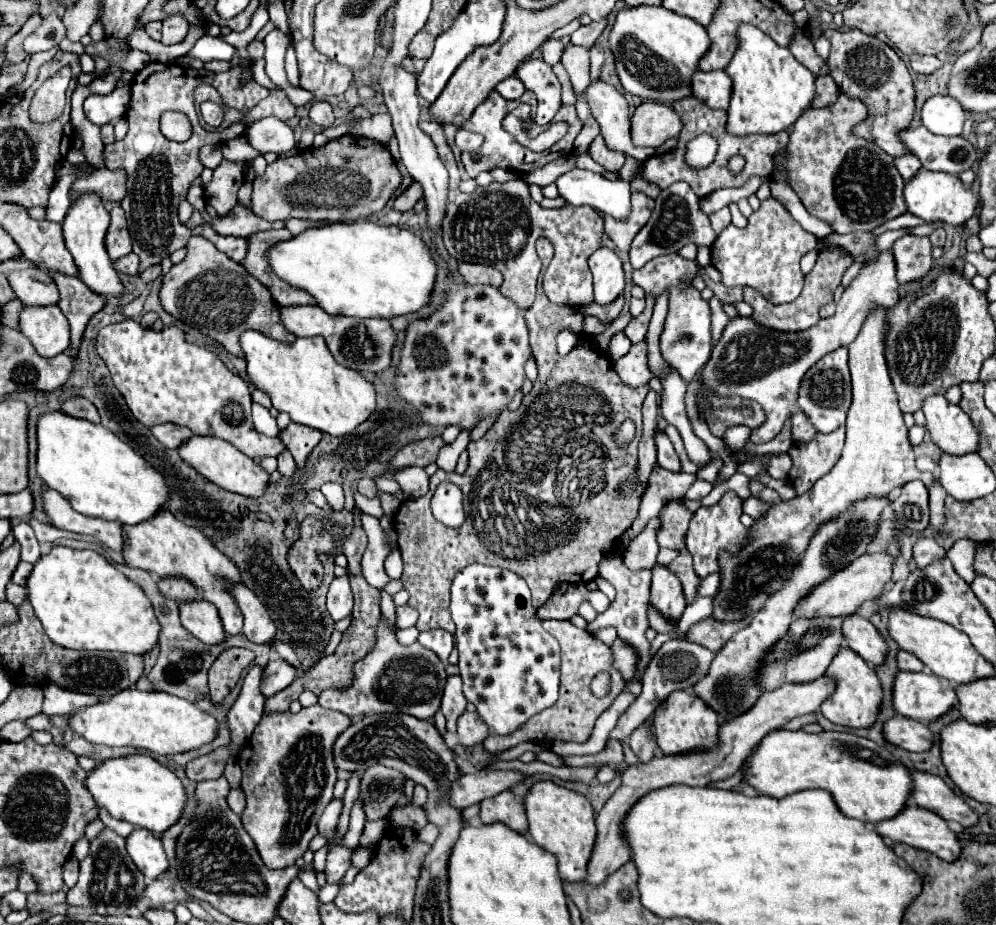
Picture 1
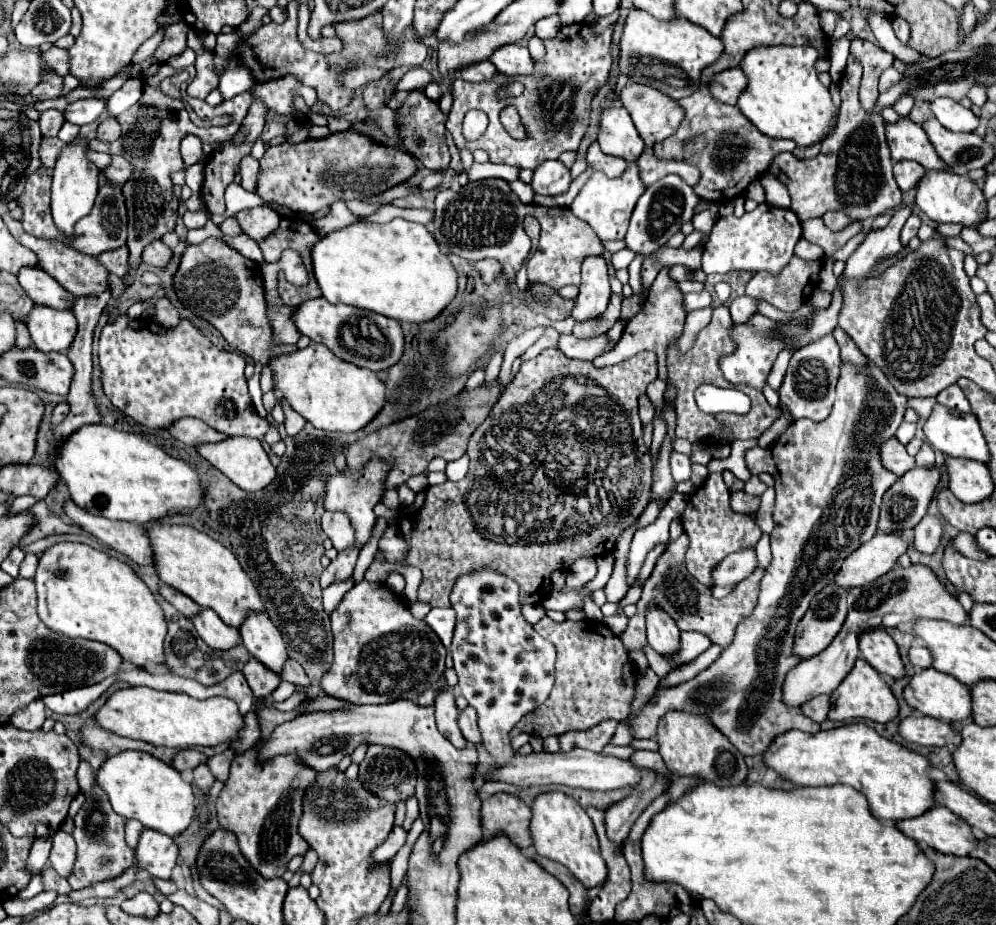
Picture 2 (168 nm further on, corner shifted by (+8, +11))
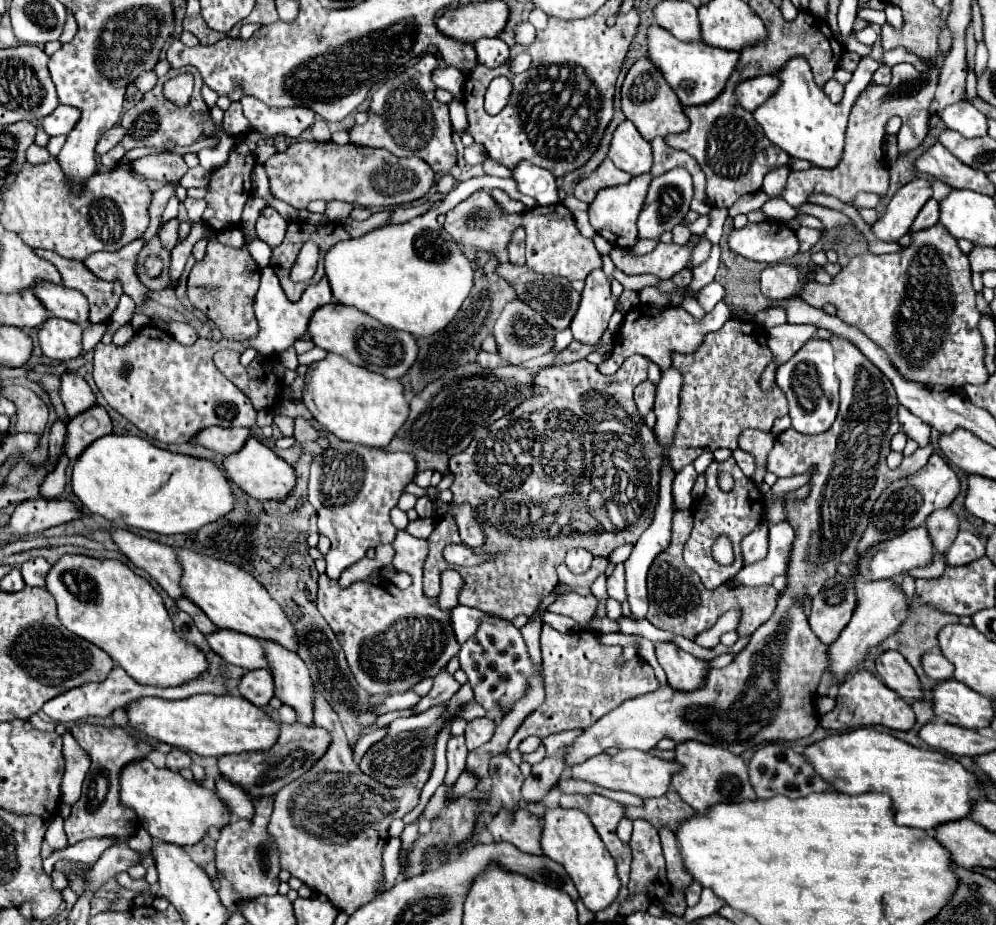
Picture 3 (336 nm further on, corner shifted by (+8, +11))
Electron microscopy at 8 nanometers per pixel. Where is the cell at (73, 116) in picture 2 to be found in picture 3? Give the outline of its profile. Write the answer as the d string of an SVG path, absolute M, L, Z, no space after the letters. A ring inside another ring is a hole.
M58 105L50 115L42 119L42 127L50 137L68 135L74 129L74 125L80 121L80 115L82 111L72 105Z

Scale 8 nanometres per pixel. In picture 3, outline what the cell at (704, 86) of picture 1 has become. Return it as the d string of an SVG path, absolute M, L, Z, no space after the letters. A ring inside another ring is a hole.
M760 75L760 77L754 77L754 79L748 79L748 81L740 81L734 89L734 95L738 99L738 103L750 111L750 109L756 109L756 105L762 105L772 89L776 89L776 77L774 75Z

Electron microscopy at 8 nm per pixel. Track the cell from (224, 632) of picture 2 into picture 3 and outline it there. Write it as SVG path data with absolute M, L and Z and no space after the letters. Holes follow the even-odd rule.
M216 629L206 635L208 645L214 653L218 653L224 661L244 667L244 669L260 669L268 667L264 659L262 643L256 637L248 637L244 633L234 633L230 629Z

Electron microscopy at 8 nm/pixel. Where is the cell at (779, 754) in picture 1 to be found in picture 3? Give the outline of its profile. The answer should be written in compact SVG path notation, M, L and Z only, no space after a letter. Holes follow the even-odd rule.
M872 727L850 729L848 733L828 735L822 741L806 745L802 757L816 769L816 775L838 793L848 793L848 795L858 795L858 793L866 793L866 791L886 793L892 799L894 819L898 825L918 827L918 829L928 831L940 823L968 817L968 813L970 813L972 797L968 795L968 791L976 789L974 775L970 771L966 771L954 757L948 757L948 755L944 755L940 751L932 751L932 749L912 747L912 745L896 739L890 733L882 733Z

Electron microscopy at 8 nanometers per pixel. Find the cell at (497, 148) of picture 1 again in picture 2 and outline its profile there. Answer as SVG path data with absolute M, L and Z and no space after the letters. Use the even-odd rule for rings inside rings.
M588 23L568 25L562 27L556 37L546 39L546 55L539 61L533 60L534 69L542 73L534 73L534 77L524 77L524 93L514 99L496 99L498 87L502 83L484 81L484 83L470 83L456 79L454 81L454 105L450 109L446 129L452 133L458 149L484 149L490 157L490 163L506 163L518 169L536 169L540 163L548 159L558 159L564 151L578 151L580 141L590 125L590 103L592 97L604 87L612 67L612 31L610 25L606 31L596 33ZM508 105L514 105L522 115L522 125L526 129L526 139L518 141L512 139L500 123L500 111ZM470 109L480 109L488 115L490 123L486 133L476 141L466 141L462 135L462 119Z

